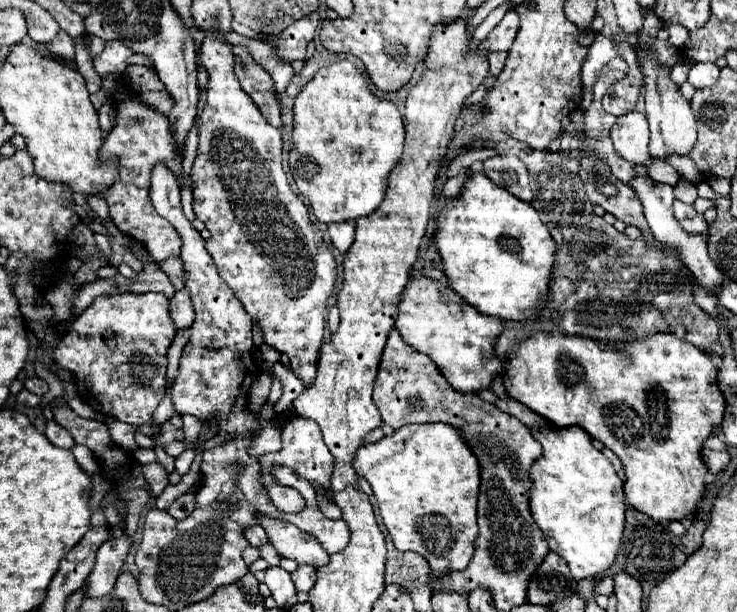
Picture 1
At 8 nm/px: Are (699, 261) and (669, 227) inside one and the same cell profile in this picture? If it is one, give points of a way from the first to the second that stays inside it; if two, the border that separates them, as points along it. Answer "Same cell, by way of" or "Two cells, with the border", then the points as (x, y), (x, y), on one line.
Same cell, by way of (686, 245)

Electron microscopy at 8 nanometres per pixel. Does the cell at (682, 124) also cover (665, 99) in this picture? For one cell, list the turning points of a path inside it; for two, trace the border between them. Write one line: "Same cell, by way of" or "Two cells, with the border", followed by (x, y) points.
Same cell, by way of (677, 110)

